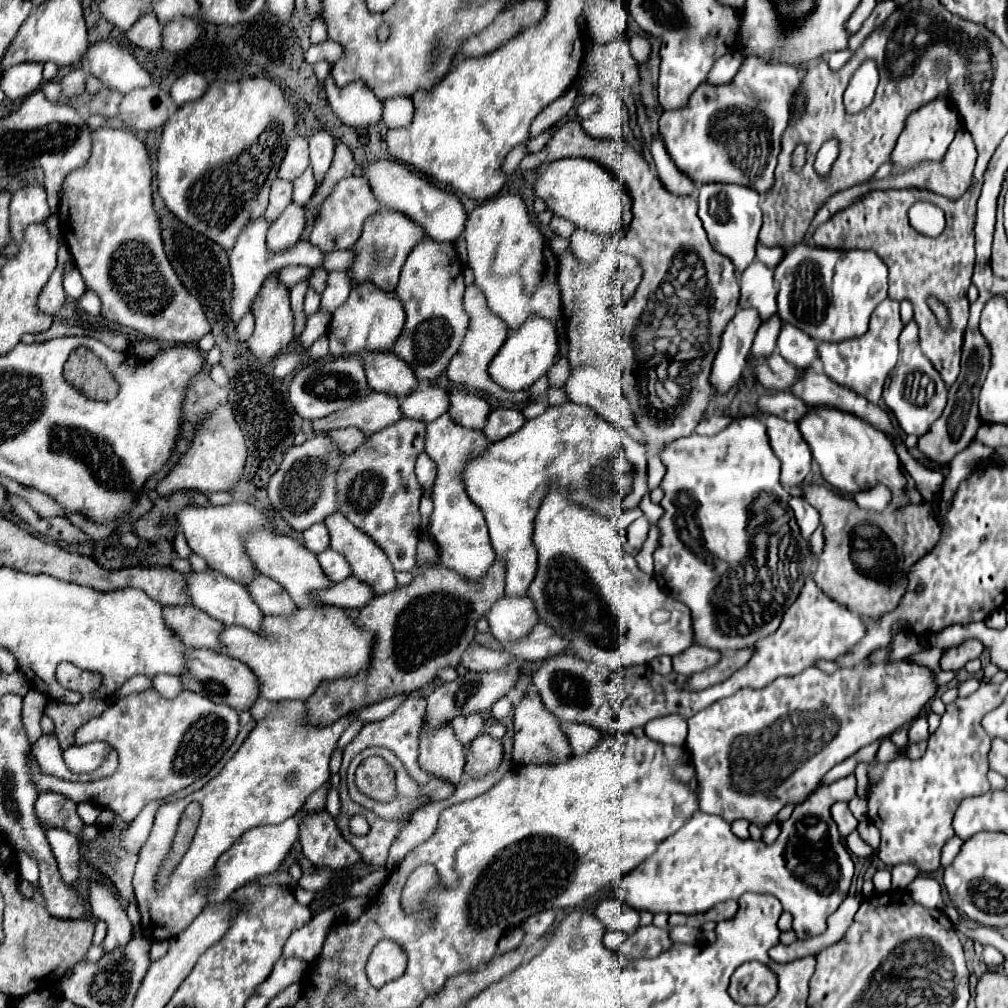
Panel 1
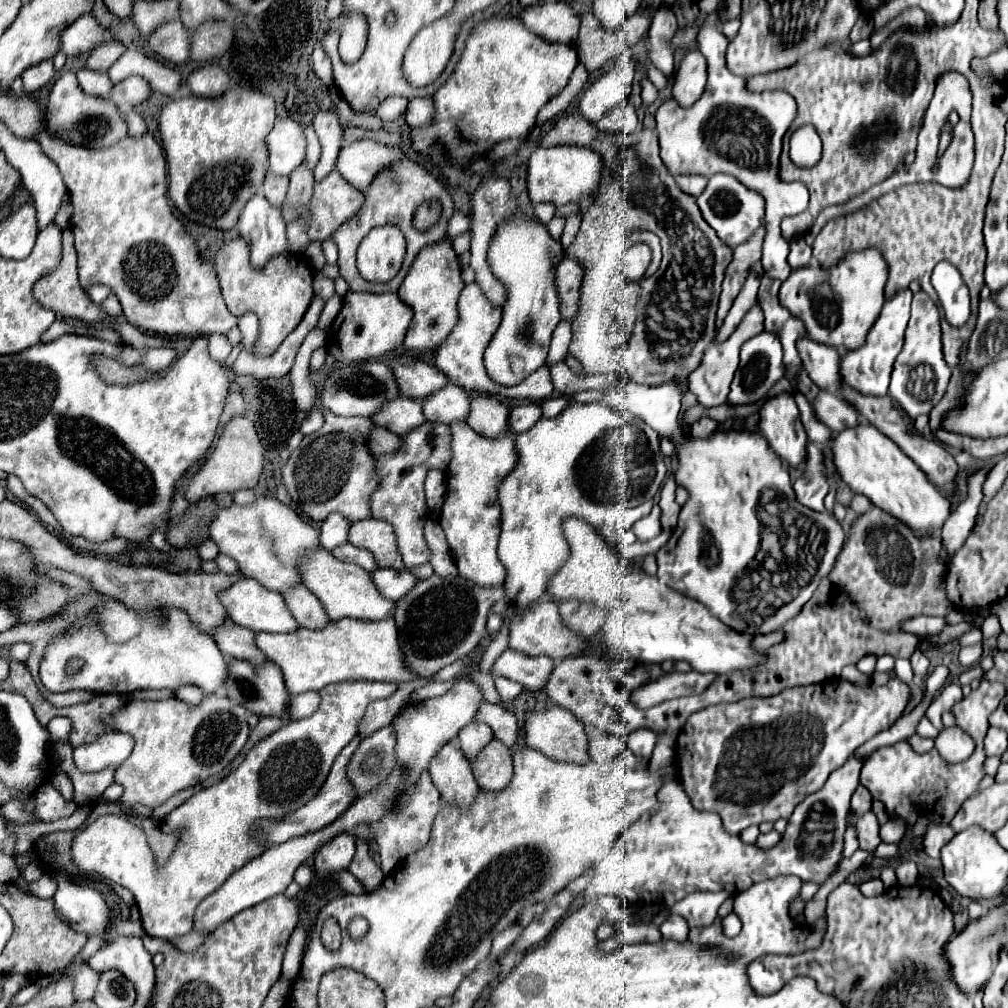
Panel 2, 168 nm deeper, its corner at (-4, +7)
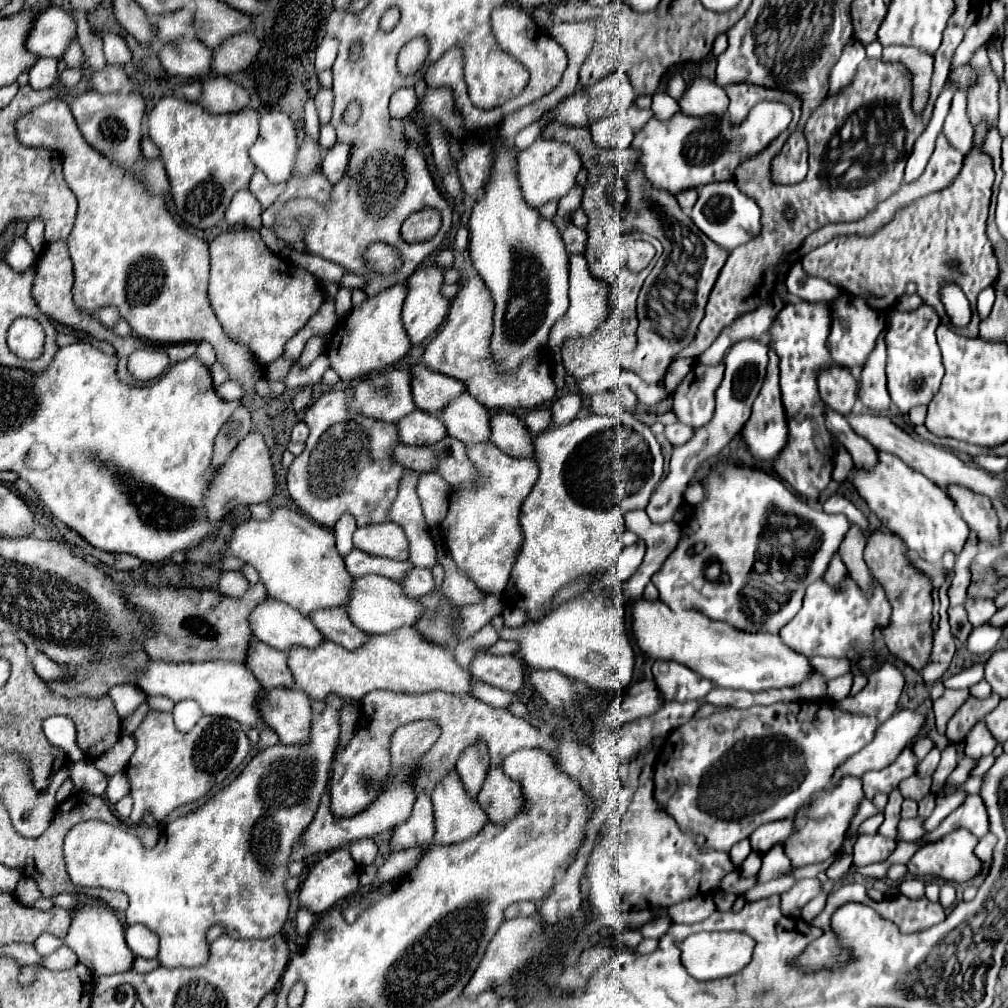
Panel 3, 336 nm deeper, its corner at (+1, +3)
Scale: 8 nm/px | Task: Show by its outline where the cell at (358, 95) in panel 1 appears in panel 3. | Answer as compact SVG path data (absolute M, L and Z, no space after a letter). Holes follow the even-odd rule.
M397 89L391 97L391 105L389 105L391 113L395 117L409 117L415 109L417 109L417 95L415 89Z

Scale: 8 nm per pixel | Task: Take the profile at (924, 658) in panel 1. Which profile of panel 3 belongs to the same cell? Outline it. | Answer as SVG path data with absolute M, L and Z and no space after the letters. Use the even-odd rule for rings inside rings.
M991 623L975 627L967 637L967 649L971 653L977 653L977 655L989 653L995 649L1001 635L1003 635L1003 627L993 627Z

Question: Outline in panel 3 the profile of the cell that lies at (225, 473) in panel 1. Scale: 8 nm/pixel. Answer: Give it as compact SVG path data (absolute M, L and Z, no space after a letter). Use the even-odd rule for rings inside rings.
M249 433L241 445L231 453L229 461L225 461L215 475L215 479L209 485L207 491L207 513L213 525L217 525L231 509L237 505L255 505L255 503L267 503L275 495L275 471L273 471L273 461L269 447L261 433Z

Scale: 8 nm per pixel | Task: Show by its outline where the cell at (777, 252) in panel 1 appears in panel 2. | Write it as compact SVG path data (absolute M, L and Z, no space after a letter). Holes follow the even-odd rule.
M804 237L790 241L788 263L792 265L792 269L798 269L798 267L802 267L802 265L808 265L808 263L810 263L810 257L812 257L812 249L806 245Z

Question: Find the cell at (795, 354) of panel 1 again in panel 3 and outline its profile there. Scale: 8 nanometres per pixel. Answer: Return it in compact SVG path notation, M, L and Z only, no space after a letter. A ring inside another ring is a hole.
M839 365L825 369L825 373L819 377L821 399L839 415L847 415L853 409L857 401L857 389L859 381L851 375L849 369Z

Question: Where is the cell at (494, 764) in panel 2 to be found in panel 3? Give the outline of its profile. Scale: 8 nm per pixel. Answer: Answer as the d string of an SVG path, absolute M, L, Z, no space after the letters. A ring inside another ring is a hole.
M501 767L489 769L489 777L485 779L485 785L477 801L489 815L489 821L493 821L495 825L503 825L511 821L515 815L523 811L525 805L521 785L517 781L511 781L501 771Z

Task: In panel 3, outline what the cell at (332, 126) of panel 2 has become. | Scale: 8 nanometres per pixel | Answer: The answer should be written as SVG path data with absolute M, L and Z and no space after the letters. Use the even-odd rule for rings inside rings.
M321 87L317 91L317 95L315 95L315 103L317 103L319 121L321 123L329 123L331 121L331 111L333 111L333 89Z

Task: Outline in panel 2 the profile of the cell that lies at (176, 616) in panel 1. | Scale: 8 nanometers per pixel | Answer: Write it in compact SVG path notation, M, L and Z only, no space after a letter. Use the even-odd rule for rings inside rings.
M224 619L218 625L218 629L214 631L212 637L214 637L218 649L226 657L246 659L250 663L262 663L262 661L266 661L266 657L254 645L254 633L250 629L244 629L240 625L236 625L232 619Z

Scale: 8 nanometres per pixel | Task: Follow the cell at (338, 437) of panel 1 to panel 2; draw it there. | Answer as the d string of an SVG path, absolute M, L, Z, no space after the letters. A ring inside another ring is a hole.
M374 427L368 435L368 449L378 455L378 453L392 453L394 449L398 449L400 445L400 437L390 433L384 427Z

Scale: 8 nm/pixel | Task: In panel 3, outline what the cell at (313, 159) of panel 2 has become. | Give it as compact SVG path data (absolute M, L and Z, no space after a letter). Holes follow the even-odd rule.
M309 99L305 103L305 131L313 139L319 137L319 119L317 119L317 109L315 109L315 101L313 99Z

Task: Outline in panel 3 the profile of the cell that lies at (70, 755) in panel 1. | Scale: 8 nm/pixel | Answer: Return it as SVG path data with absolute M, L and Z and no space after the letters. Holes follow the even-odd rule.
M121 735L121 739L113 745L113 749L105 751L101 757L97 757L93 763L97 765L97 769L101 769L105 775L113 775L117 771L123 771L131 759L131 755L135 753L137 743L133 735Z

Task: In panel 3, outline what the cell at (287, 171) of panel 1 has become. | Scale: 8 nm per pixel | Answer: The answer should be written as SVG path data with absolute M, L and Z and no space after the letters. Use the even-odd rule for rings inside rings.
M273 111L261 117L261 131L253 147L249 149L251 161L261 169L269 181L285 183L295 165L297 155L297 131L289 115Z

